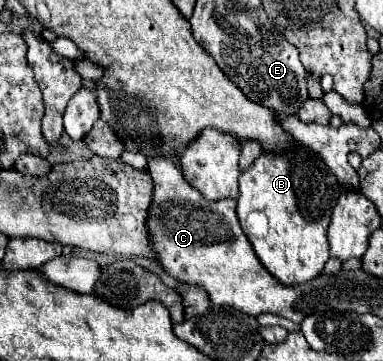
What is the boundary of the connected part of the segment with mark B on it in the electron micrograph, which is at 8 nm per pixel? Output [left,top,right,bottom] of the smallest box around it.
[237,143,343,285]

